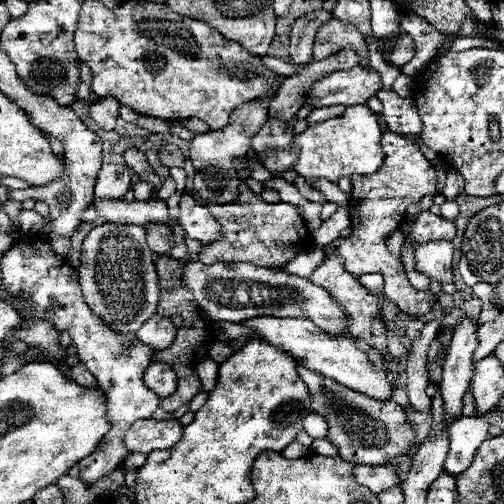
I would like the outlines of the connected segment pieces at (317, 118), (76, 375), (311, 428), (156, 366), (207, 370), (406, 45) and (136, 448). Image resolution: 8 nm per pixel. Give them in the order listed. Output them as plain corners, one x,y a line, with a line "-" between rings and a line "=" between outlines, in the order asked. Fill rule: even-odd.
336,104
336,106
324,106
324,108
316,108
312,110
312,114
308,116
308,124
314,124
314,122
322,122
322,120
330,120
330,118
336,118
336,116
342,116
346,106
342,104
=
84,364
72,366
72,380
78,382
80,386
86,386
86,388
98,388
98,382
94,380
94,376
88,372
88,368
=
306,416
304,418
304,430
312,438
324,438
326,436
326,420
322,420
322,416
=
164,362
150,364
150,368
146,370
144,380
146,380
146,386
150,390
154,390
160,398
174,394
174,388
178,384
178,378
176,378
174,370
168,364
164,364
=
205,357
198,363
198,376
202,380
202,388
210,392
210,388
214,388
218,380
218,363
210,357
=
410,34
404,36
404,40
396,42
396,46
390,52
390,62
396,66
404,66
406,62
410,62
414,56
414,40
=
144,418
126,432
126,446
130,452
150,454
152,450
172,448
184,434
184,428
176,420

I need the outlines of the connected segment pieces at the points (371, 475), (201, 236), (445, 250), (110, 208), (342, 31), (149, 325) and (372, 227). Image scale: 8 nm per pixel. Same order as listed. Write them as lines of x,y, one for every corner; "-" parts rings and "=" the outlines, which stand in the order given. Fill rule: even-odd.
354,466
352,476
358,484
370,488
374,494
396,486
400,480
394,476
394,468
386,466
=
184,192
180,200
180,224
184,226
190,238
200,240
202,244
210,244
222,238
222,228
218,220
208,212
206,206
200,206
192,200
188,192
=
432,240
418,246
416,266
430,280
452,282
452,254
454,244
450,240
=
92,200
92,206
98,210
102,220
108,222
124,222
124,224
138,224
148,226
152,222
168,224
168,206
162,200
=
332,18
328,24
318,28
318,34
314,40
314,60
324,60
330,54
346,48
348,44
352,44
352,48
356,48
358,52
364,52
364,66
368,66
368,60
366,60
368,52
366,52
364,36
352,24
=
154,314
138,332
136,336
144,342
150,344
156,350
164,350
168,348
174,338
176,338
176,326
172,324
170,318
162,318
158,314
=
390,130
382,136
382,150
386,154
384,164
378,172
370,176
352,176
352,200
350,200
350,218
352,234
342,242
332,242
324,248
326,256
336,254
344,260
346,272
360,276
362,272
380,272
384,276
384,294
392,300
402,312
410,316
424,316
432,312
436,296
430,290
416,290
402,266
402,260
392,256
388,250
388,238
404,220
406,208
418,202
422,196
436,194
436,170
422,154
420,146
408,138
394,134

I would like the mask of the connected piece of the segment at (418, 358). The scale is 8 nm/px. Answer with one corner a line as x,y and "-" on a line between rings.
430,320
424,324
424,328
420,330
420,336
416,342
412,342
410,350
408,350
408,362
406,362
406,376
408,376
408,400
410,404
418,410
430,410
430,398
426,396
426,386
430,384
426,380
426,356
430,350
432,340
438,336
440,330
440,322
438,320

